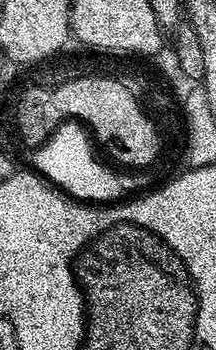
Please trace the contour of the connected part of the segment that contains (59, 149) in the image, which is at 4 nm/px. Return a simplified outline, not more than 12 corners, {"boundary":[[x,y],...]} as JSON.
{"boundary":[[63,121],[30,166],[68,196],[113,203],[154,184],[95,156],[80,122]]}

